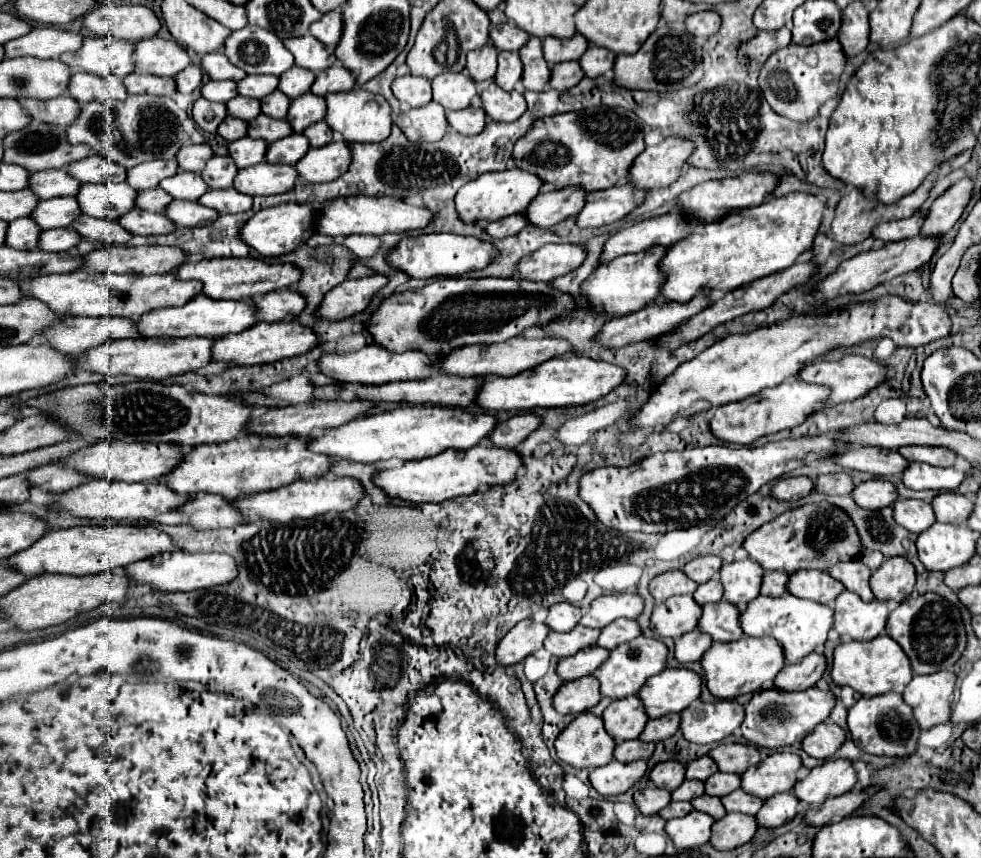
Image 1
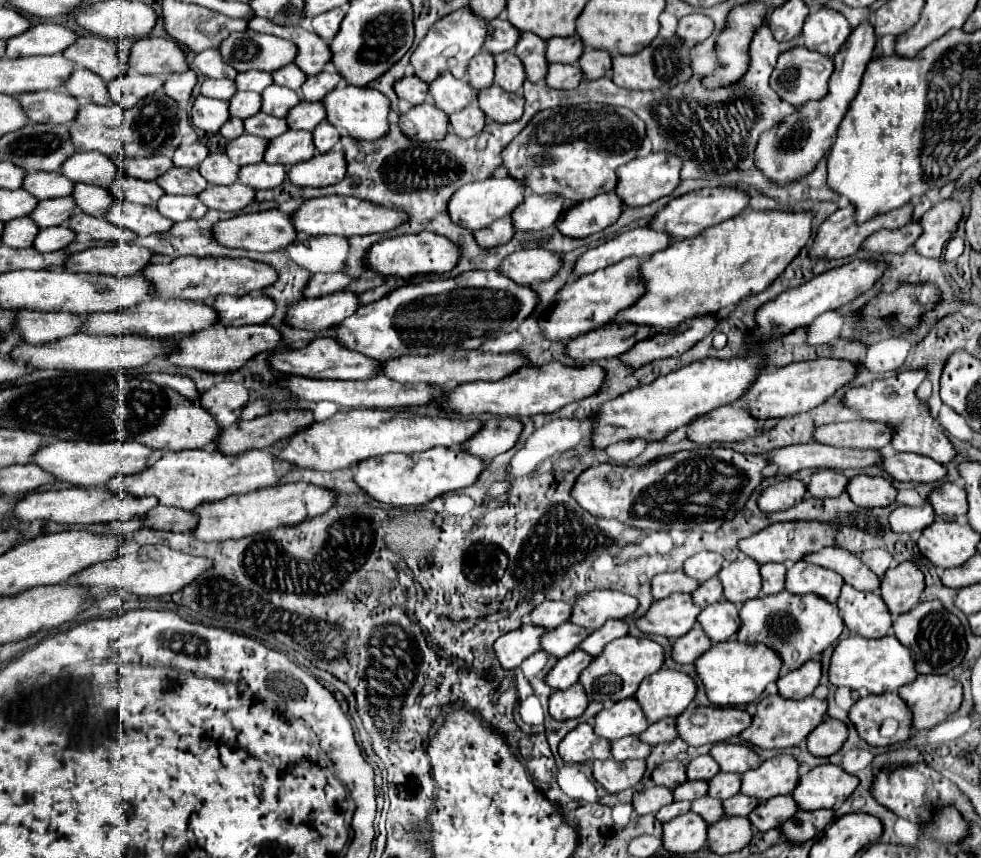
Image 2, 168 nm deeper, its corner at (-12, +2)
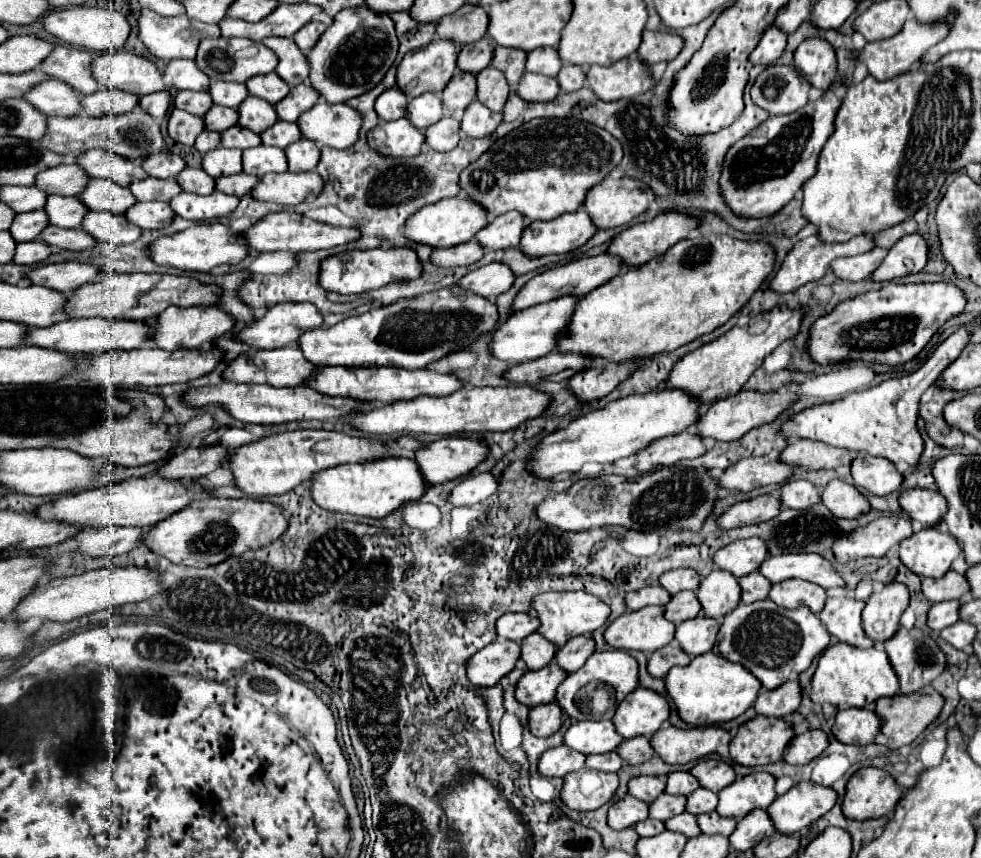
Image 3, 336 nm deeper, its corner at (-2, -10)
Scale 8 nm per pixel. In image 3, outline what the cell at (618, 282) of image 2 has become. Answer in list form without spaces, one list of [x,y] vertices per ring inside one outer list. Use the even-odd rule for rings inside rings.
[[[562,296],[560,300],[536,304],[532,308],[526,308],[524,312],[514,312],[492,334],[492,340],[488,342],[490,354],[508,364],[520,364],[552,352],[556,348],[556,338],[560,336],[560,332],[564,332],[564,324],[568,324],[568,316],[572,316],[572,308],[576,306],[576,302],[578,298],[574,296]]]

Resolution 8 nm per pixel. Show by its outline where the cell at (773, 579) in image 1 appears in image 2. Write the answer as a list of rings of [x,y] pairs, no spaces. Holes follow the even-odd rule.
[[[764,564],[760,566],[760,574],[762,574],[762,592],[764,594],[778,594],[784,590],[784,582],[786,582],[784,564]]]

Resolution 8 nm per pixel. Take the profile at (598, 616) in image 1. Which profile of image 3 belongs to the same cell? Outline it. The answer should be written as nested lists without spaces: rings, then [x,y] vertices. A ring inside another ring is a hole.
[[[544,592],[544,594],[538,594],[532,598],[530,612],[532,614],[536,612],[536,616],[540,620],[540,626],[536,632],[560,648],[572,636],[590,634],[596,628],[600,628],[606,622],[610,608],[602,600],[598,600],[596,596],[592,596],[588,592]]]

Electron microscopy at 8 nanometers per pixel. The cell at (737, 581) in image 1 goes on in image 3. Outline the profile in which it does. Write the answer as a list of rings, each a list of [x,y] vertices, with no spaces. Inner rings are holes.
[[[712,570],[700,582],[696,596],[700,600],[704,616],[722,618],[740,604],[740,586],[730,572]]]

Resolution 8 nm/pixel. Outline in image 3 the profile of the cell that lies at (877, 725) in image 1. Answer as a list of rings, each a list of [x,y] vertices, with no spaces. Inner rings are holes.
[[[846,708],[840,710],[834,718],[832,734],[842,744],[866,746],[874,742],[874,736],[880,732],[880,718],[876,712],[864,708]]]

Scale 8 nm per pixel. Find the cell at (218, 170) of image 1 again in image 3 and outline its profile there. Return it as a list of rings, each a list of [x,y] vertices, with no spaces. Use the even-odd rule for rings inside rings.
[[[184,168],[184,172],[180,172],[176,176],[176,182],[180,184],[180,188],[184,192],[192,192],[192,194],[206,194],[210,190],[198,190],[198,188],[212,188],[214,190],[214,178],[210,178],[202,168]]]

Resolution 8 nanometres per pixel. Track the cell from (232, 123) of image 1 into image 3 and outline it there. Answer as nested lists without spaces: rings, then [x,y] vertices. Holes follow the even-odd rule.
[[[208,130],[200,132],[200,136],[198,136],[196,142],[194,142],[194,148],[196,148],[200,154],[206,154],[206,152],[218,148],[218,146],[220,146],[220,134],[218,134],[218,132],[208,132]]]

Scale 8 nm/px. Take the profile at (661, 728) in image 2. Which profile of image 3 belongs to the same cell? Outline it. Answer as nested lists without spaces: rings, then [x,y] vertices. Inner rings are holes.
[[[638,736],[638,738],[632,738],[632,740],[624,740],[616,752],[620,754],[620,758],[626,762],[626,764],[642,764],[646,760],[650,760],[654,756],[652,752],[652,746],[648,744],[648,738],[646,736]]]

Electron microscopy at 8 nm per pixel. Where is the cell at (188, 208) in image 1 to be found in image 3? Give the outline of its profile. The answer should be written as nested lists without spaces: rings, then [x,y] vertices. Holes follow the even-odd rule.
[[[138,202],[132,204],[124,216],[128,218],[128,222],[136,224],[142,230],[158,230],[164,228],[172,222],[174,212],[168,208],[168,204],[160,204],[160,202]]]

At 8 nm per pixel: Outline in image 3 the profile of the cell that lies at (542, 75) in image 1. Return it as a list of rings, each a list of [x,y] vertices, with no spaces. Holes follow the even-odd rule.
[[[496,46],[492,66],[504,72],[504,78],[510,84],[510,88],[516,88],[520,76],[524,74],[524,60],[526,60],[526,52],[520,52],[518,48]]]

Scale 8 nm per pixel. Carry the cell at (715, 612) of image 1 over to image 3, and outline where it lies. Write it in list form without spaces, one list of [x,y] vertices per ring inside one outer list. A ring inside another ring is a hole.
[[[698,614],[692,620],[680,622],[676,626],[674,638],[678,640],[678,644],[684,652],[688,652],[690,656],[700,656],[714,648],[718,628],[720,628],[720,624],[714,618],[706,618],[702,614]]]

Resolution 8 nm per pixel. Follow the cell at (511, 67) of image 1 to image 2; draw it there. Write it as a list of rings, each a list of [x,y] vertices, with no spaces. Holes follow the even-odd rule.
[[[502,52],[496,58],[496,78],[494,84],[502,86],[508,92],[520,92],[522,84],[526,80],[526,72],[522,66],[522,60],[518,60],[516,52]]]

